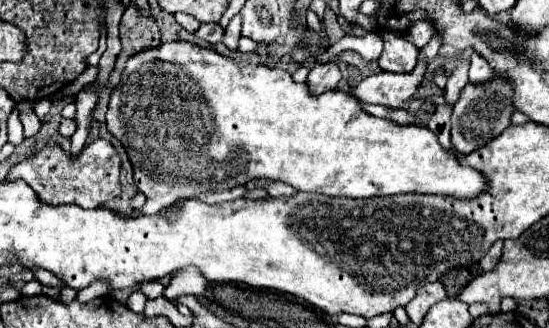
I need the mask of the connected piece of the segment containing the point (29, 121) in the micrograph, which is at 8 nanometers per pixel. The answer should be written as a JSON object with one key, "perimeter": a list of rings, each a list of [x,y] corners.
{"perimeter":[[[20,101],[20,103],[16,103],[16,107],[20,109],[20,117],[22,117],[22,125],[24,125],[24,137],[26,139],[34,137],[40,131],[40,127],[42,127],[40,119],[34,115],[34,109],[32,109],[34,103]]]}

